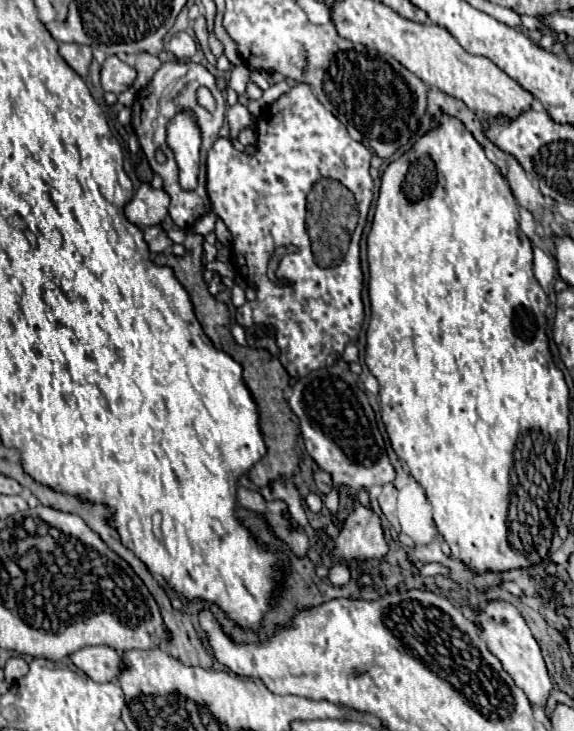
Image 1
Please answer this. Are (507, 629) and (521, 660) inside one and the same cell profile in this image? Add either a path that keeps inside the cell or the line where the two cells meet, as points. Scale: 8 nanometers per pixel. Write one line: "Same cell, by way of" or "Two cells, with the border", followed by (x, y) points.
Same cell, by way of (508, 647)

